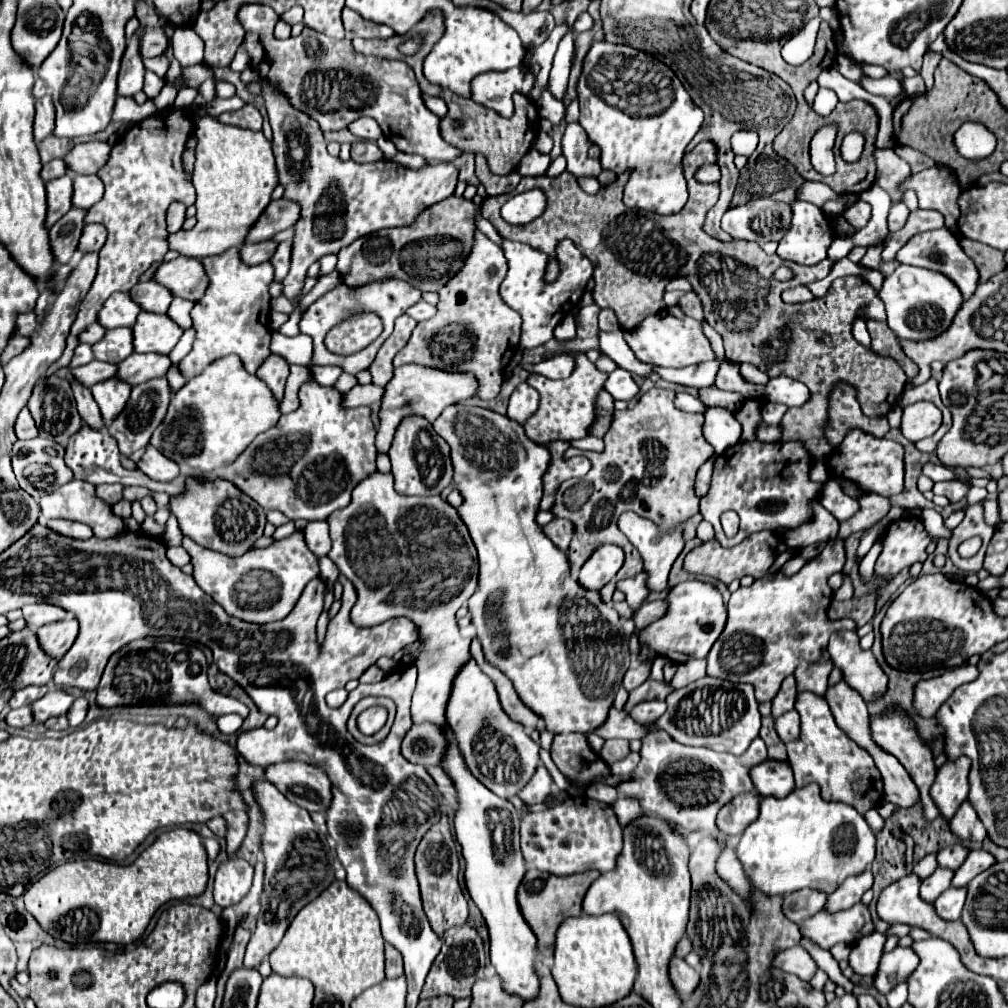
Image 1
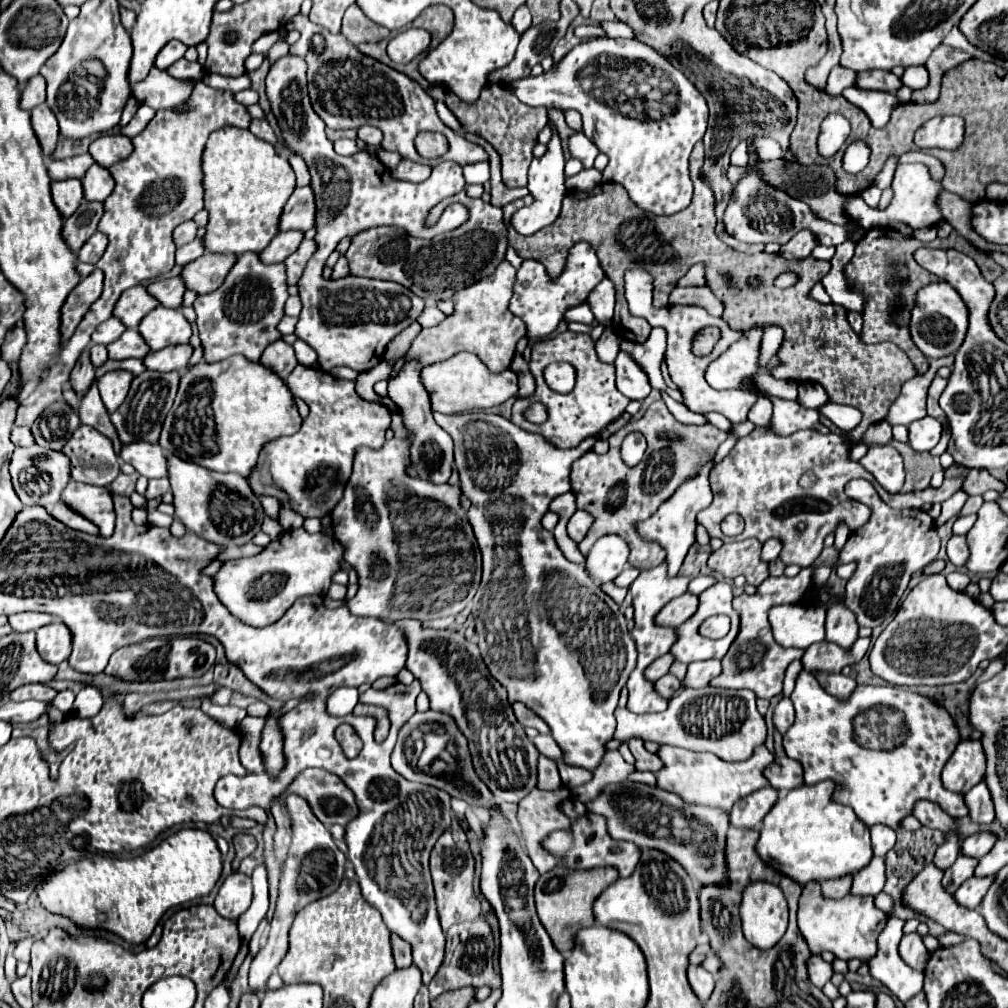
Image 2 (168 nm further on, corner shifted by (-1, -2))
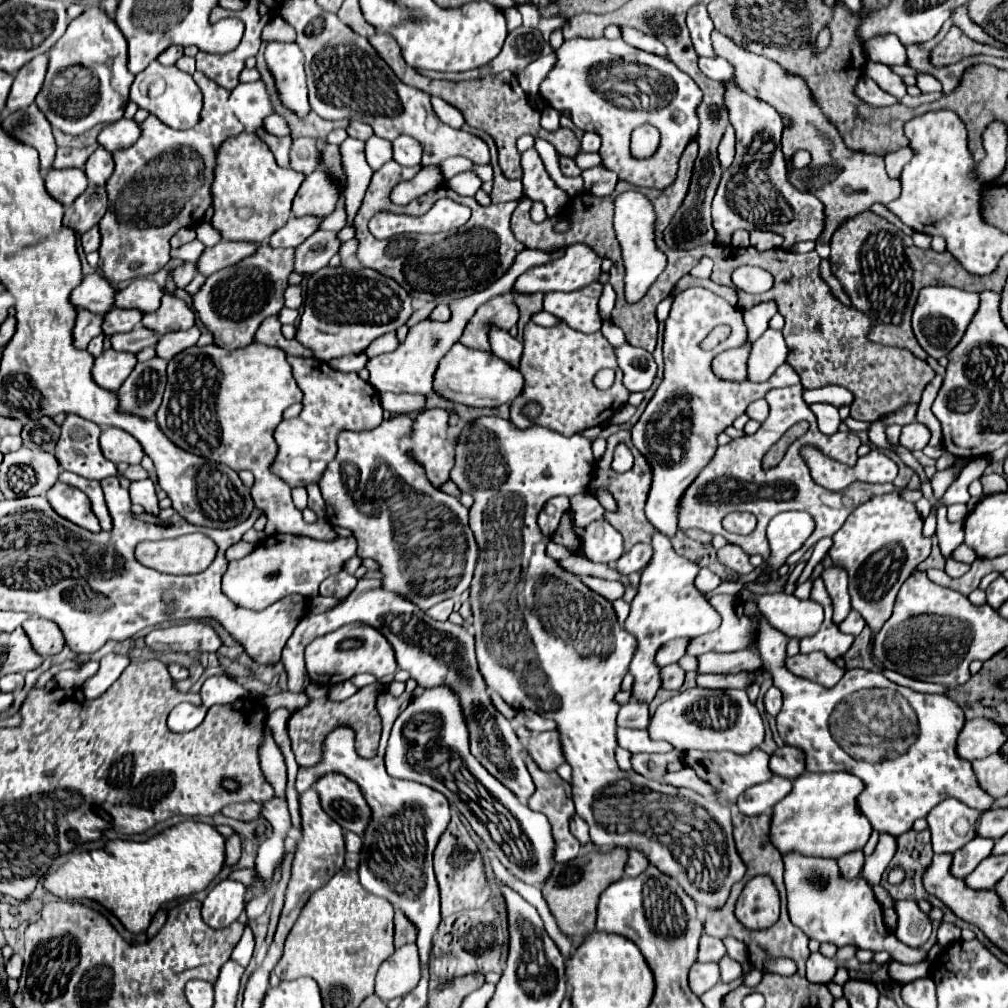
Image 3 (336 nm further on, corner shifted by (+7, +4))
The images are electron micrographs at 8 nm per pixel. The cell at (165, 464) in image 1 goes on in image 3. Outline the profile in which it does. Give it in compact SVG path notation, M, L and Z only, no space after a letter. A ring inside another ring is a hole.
M117 427L103 429L99 445L101 445L103 455L113 463L123 463L125 461L129 465L137 465L145 455L139 441L133 439L127 431L117 429Z

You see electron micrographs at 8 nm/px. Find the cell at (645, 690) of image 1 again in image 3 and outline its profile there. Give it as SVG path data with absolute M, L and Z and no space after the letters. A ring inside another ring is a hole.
M673 663L673 665L667 665L667 667L661 669L661 677L663 677L665 689L679 689L683 685L685 671L677 663Z

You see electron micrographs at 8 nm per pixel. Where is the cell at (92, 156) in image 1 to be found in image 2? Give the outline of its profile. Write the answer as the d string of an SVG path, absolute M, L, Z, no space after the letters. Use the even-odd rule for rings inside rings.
M119 133L115 135L101 135L89 145L89 153L101 167L111 167L113 163L129 157L133 151L131 139Z

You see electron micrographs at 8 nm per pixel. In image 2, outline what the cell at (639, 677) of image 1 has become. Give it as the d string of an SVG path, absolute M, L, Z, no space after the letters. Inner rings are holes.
M663 655L663 657L659 657L657 661L653 661L647 669L645 669L645 679L647 681L657 681L659 677L663 677L667 671L669 671L669 667L671 667L671 663L673 663L673 655Z

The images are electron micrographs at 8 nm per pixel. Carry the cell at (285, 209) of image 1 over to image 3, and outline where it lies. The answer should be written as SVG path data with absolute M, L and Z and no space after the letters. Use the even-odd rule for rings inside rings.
M319 167L299 187L293 199L293 215L327 217L335 211L339 201L341 201L339 181L335 181L335 177L331 177L323 167Z

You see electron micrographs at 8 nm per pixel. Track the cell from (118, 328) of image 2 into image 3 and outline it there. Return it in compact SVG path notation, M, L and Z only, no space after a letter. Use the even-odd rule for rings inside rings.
M113 307L103 321L103 333L105 335L115 335L115 333L127 333L131 331L135 325L139 325L143 319L143 313L139 313L137 309L119 309Z

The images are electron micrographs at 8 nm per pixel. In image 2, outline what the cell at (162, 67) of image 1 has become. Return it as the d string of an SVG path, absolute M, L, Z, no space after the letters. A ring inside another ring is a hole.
M185 59L175 61L175 63L167 69L167 73L169 73L171 77L175 77L175 79L201 79L201 77L203 77L201 65L199 65L199 63L189 63L189 61L185 61Z

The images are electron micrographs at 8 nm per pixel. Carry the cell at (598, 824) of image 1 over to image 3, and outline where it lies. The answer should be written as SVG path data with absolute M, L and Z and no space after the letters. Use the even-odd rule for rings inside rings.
M631 849L631 851L629 851L629 861L627 861L627 865L625 865L625 875L629 875L629 877L637 877L637 875L643 873L647 867L649 867L647 857L641 855L639 851Z

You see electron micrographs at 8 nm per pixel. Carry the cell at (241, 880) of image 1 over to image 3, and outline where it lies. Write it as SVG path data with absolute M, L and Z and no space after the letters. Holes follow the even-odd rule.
M225 879L215 885L203 901L203 921L213 929L223 929L245 911L245 885Z

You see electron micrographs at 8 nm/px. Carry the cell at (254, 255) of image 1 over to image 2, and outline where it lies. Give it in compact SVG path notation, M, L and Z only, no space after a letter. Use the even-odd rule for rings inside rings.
M287 231L287 233L279 233L275 235L275 239L259 253L259 259L263 259L263 263L281 263L285 261L303 241L303 233L301 231Z

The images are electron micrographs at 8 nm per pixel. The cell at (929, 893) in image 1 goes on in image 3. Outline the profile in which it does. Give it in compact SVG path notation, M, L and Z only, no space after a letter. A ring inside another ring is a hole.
M985 837L973 839L963 849L955 851L953 865L951 865L951 873L955 877L967 877L985 857L991 855L993 845L995 845L995 839L985 839Z

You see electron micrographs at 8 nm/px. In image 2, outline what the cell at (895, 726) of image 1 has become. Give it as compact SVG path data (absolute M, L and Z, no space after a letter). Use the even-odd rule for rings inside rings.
M801 671L795 683L795 691L791 693L791 701L795 705L797 717L789 731L783 735L785 753L803 765L805 785L831 779L835 783L833 799L853 807L863 823L883 823L897 829L897 823L903 817L903 809L905 815L909 815L917 799L937 803L951 817L967 815L963 795L943 789L941 783L943 765L955 751L959 733L951 715L931 699L891 685L859 685L851 699L839 701L827 695L811 673ZM875 703L903 711L903 719L907 723L907 739L891 751L867 751L865 747L859 747L859 743L855 743L855 735L851 735L851 719Z

